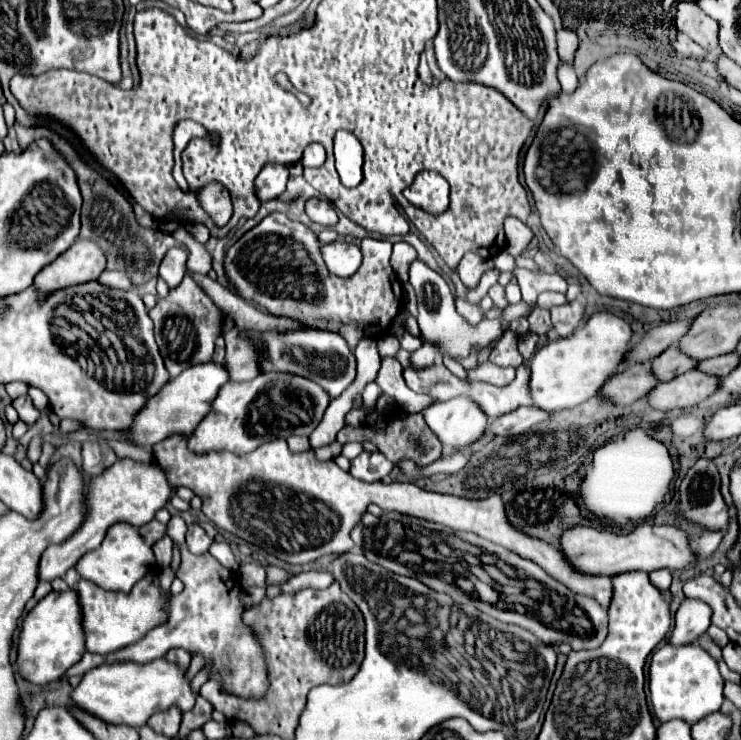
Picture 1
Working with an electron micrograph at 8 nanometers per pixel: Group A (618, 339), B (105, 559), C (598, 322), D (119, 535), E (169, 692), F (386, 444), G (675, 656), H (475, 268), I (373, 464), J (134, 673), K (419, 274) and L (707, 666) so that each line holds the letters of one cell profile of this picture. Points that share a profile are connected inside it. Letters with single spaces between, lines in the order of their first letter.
A C
B D
E J
F
G L
H
I
K

